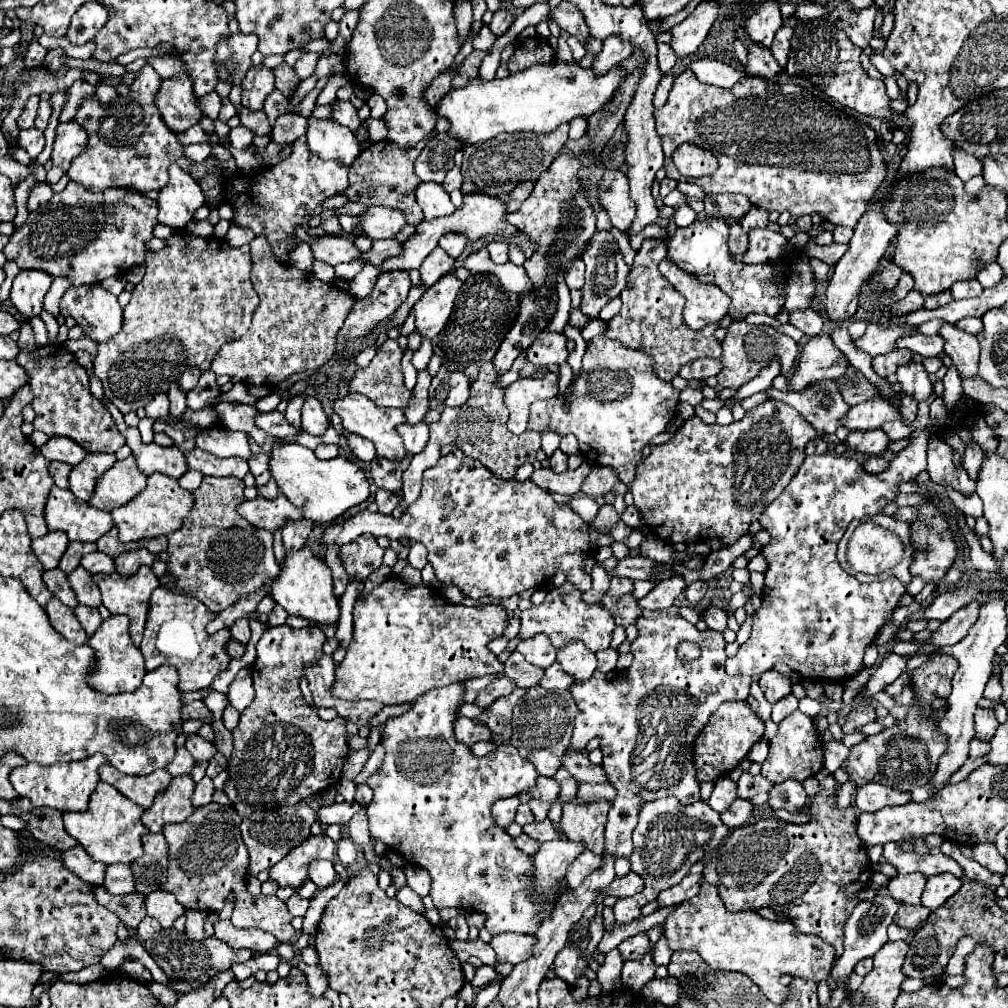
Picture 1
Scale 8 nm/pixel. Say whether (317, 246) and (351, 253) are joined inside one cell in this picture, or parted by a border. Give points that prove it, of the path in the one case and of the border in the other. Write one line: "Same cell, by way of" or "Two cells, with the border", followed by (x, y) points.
Same cell, by way of (334, 250)

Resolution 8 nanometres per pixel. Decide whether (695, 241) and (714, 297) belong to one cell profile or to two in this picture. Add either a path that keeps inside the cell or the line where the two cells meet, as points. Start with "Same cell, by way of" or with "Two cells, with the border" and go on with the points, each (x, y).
Two cells, with the border (714, 282), (718, 287), (720, 287), (720, 289), (722, 289), (722, 291), (725, 291), (728, 295), (731, 295), (731, 303), (727, 315)

